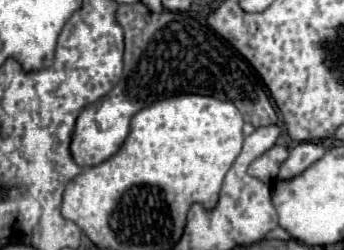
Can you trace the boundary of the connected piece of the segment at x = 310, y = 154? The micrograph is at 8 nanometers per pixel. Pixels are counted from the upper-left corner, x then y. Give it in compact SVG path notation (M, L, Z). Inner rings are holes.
M301 142L301 144L297 144L291 150L289 158L281 164L279 178L287 180L287 178L293 178L293 176L301 174L305 168L309 168L313 162L317 162L323 154L325 154L325 148L321 144L315 144L315 142Z

